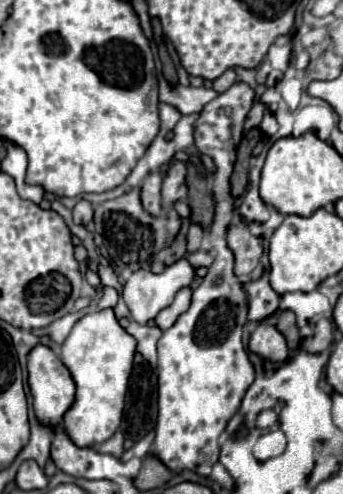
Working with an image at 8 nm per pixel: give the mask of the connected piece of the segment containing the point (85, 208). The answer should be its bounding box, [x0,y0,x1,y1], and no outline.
[72,200,94,224]

